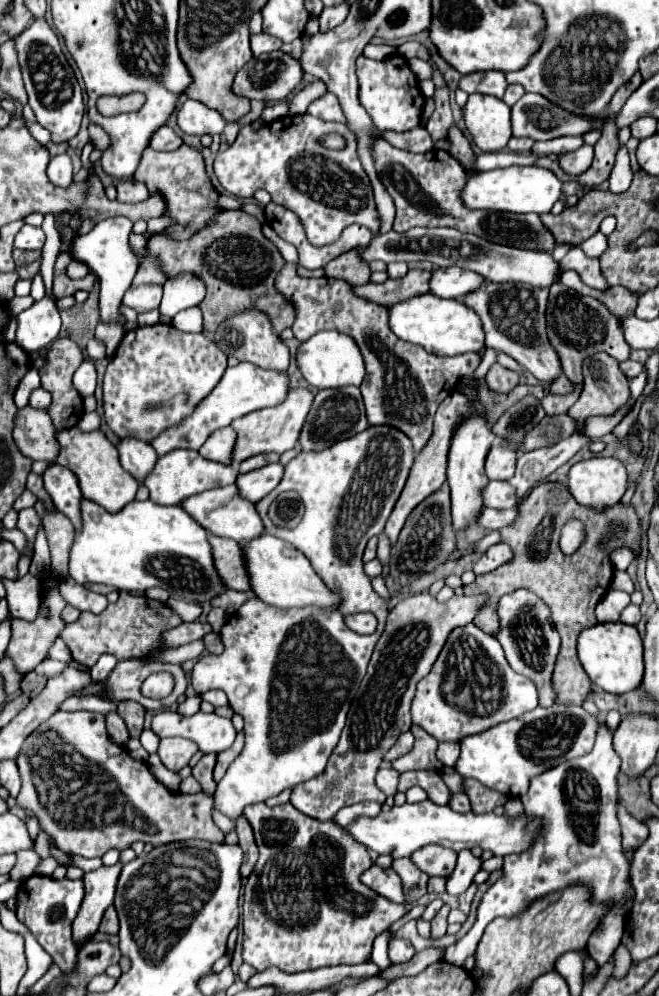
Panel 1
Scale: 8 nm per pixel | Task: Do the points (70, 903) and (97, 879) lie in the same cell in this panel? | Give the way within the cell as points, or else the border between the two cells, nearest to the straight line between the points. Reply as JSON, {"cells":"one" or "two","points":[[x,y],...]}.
{"cells":"two","points":[[79,946],[75,945],[73,939],[72,924],[84,901],[85,888],[83,880]]}

